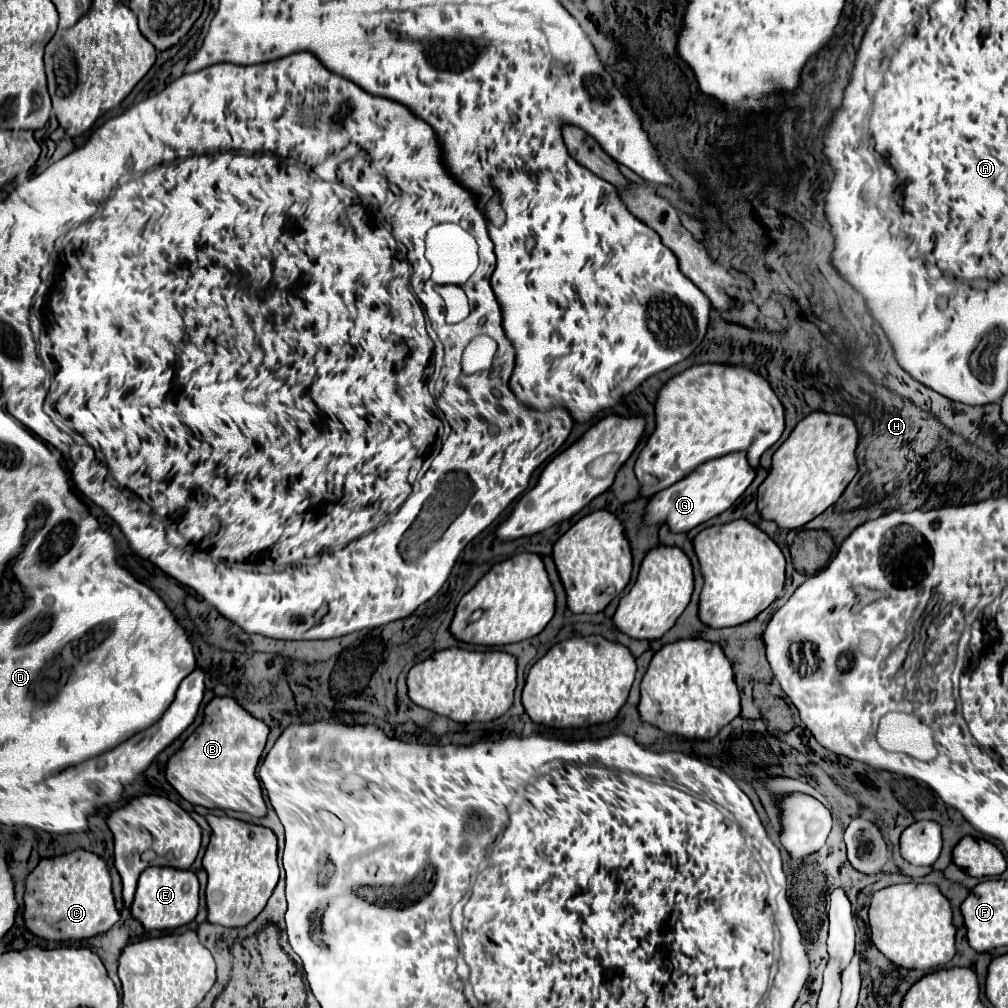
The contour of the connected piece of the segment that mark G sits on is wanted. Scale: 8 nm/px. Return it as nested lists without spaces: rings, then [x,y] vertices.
[[[744,452],[708,460],[680,482],[654,494],[644,508],[644,524],[666,524],[672,532],[688,532],[694,526],[704,524],[706,520],[730,508],[736,502],[736,498],[750,486],[754,476],[756,472],[748,464]]]

